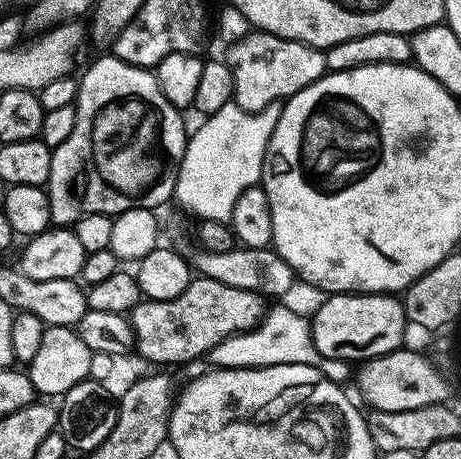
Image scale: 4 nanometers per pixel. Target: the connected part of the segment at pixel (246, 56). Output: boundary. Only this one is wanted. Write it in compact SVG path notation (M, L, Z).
M250 31L243 40L237 40L235 44L231 45L226 54L224 63L230 68L234 83L233 103L246 112L259 112L269 104L285 102L300 90L304 90L304 86L312 86L312 82L316 82L320 77L327 75L326 54L323 49L309 48L308 45L295 40L276 38L267 32Z

